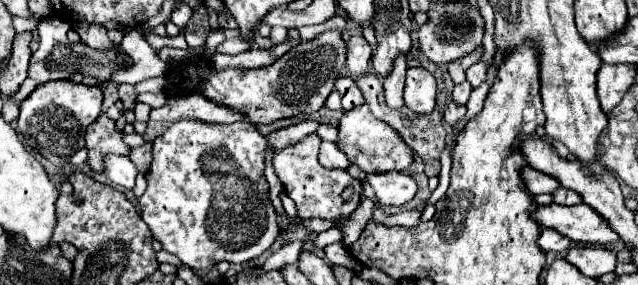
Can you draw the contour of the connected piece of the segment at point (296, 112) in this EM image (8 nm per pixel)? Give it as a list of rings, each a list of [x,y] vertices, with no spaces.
[[[329,30],[319,34],[315,40],[299,42],[271,66],[253,70],[225,68],[215,72],[209,60],[193,58],[189,62],[181,62],[175,68],[169,66],[165,78],[169,96],[199,92],[215,104],[241,112],[253,124],[271,124],[275,120],[317,112],[331,94],[335,78],[339,78],[343,72],[345,72],[345,42],[339,30]]]

